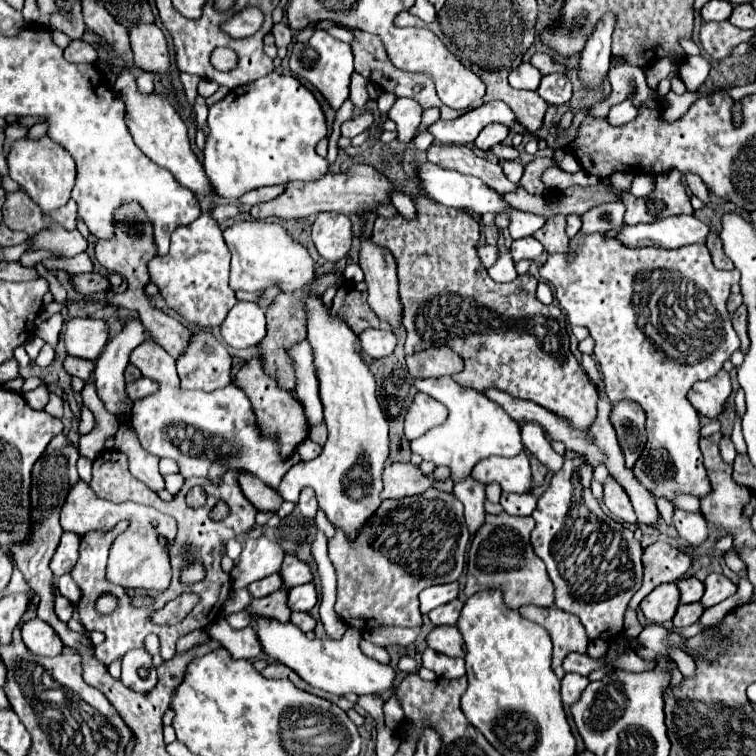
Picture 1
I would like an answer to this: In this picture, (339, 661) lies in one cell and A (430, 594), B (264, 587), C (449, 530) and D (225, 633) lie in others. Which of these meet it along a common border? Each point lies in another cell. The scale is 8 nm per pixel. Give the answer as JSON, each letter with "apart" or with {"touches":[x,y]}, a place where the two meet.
{"A":"apart","B":"apart","C":{"touches":[355,628]},"D":{"touches":[259,639]}}

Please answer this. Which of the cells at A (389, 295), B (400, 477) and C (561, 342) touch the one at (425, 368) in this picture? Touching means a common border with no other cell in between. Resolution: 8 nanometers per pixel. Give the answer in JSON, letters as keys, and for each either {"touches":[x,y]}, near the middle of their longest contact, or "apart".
{"A":"apart","B":"apart","C":{"touches":[449,348]}}

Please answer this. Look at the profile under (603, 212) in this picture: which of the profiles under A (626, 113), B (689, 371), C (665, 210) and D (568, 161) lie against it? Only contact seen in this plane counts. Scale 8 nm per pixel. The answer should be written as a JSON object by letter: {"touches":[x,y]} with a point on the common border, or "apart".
{"A":"apart","B":{"touches":[596,232]},"C":{"touches":[624,209]},"D":"apart"}

